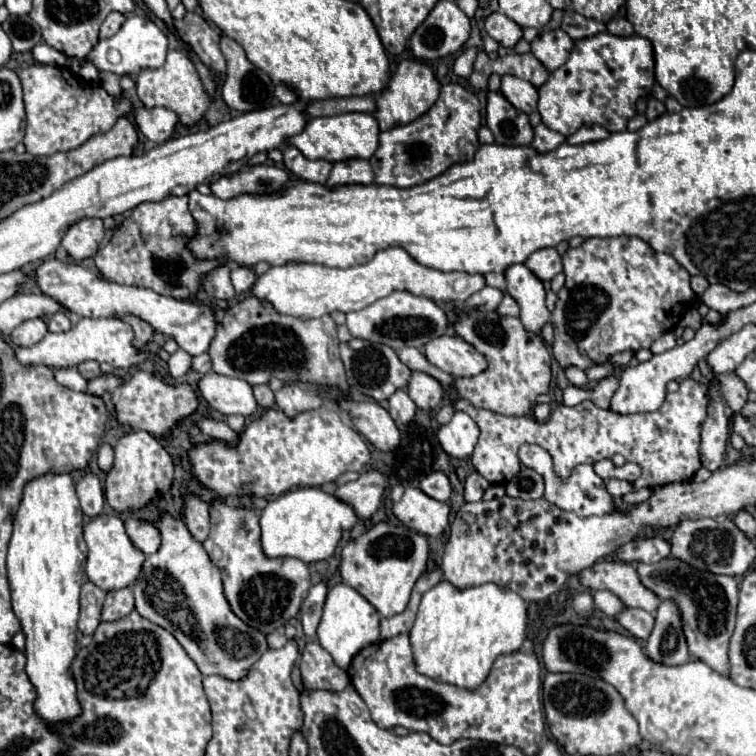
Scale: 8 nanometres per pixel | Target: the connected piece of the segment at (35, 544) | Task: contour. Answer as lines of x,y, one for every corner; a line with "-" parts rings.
43,475
29,481
13,521
7,571
13,611
27,639
25,671
37,691
33,707
49,725
71,721
81,713
77,685
69,667
77,647
79,591
85,581
85,559
83,513
71,475

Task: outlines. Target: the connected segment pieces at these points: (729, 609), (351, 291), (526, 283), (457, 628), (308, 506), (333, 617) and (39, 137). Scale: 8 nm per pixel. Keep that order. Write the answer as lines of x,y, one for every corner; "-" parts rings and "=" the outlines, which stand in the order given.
665,557
657,563
639,563
637,573
641,583
653,591
659,599
673,599
681,607
681,625
689,645
689,653
721,675
729,673
729,639
735,627
735,607
739,599
737,581
727,575
715,575
709,571
697,571
681,559
=
389,247
377,251
369,263
355,265
349,269
335,269
319,263
285,263
277,267
269,267
267,273
259,275
253,285
253,295
265,301
271,301
279,313
309,319
321,317
325,313
341,311
359,311
373,301
387,297
393,291
409,291
413,295
429,297
441,303
463,303
473,293
485,287
483,275
465,275
465,273
443,273
419,265
405,249
=
511,265
505,269
507,293
519,303
521,307
521,323
527,331
535,335
541,333
543,325
549,321
551,313
545,307
545,289
543,283
525,267
525,265
=
441,579
423,593
415,625
409,633
417,671
463,689
477,689
499,655
513,653
525,641
527,603
497,583
457,589
=
299,487
275,497
261,511
261,549
267,557
295,557
309,565
329,559
335,553
341,533
351,531
355,523
355,511
337,497
317,487
=
339,583
333,589
329,589
329,593
327,593
327,601
325,601
323,617
321,617
321,623
319,623
319,629
317,629
317,637
319,637
321,647
331,653
333,661
343,671
347,671
353,657
361,649
379,641
379,613
353,587
349,587
345,583
=
29,65
25,69
17,67
17,77
23,85
23,103
27,115
27,127
23,145
27,153
43,157
53,155
57,151
71,151
83,145
89,137
107,133
115,121
129,113
133,107
123,97
119,103
107,95
107,91
97,81
81,81
75,79
75,73
67,67
53,67
53,65

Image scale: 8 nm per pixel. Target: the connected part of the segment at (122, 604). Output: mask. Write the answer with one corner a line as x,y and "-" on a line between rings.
129,587
119,589
119,591
111,591
111,593
107,593
101,619
103,621
117,621
117,619
129,615
133,609
135,609
133,591

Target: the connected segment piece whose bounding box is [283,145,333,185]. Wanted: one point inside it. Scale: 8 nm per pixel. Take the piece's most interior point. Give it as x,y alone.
315,171

